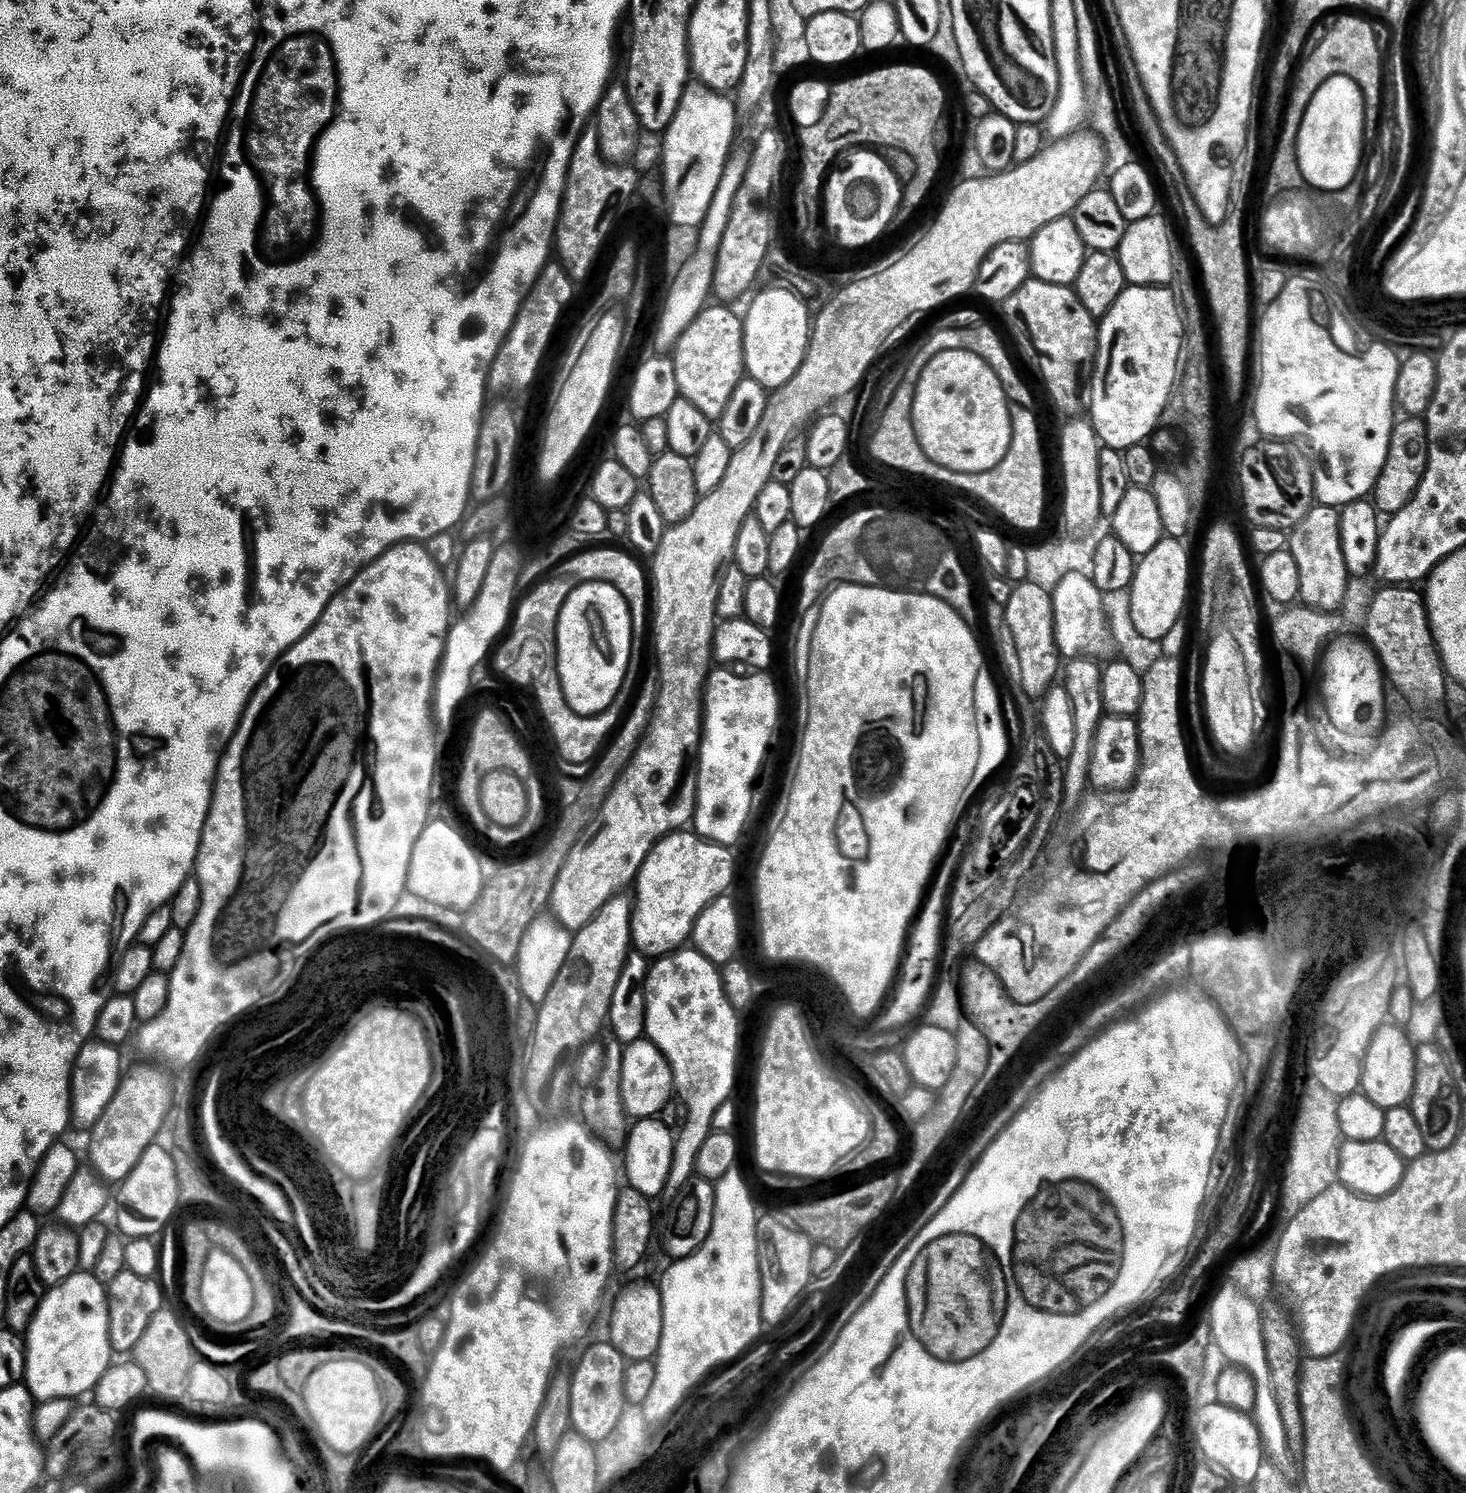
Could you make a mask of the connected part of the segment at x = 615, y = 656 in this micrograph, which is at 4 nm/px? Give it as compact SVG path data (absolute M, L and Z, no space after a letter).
M580 582L566 598L556 631L556 665L562 694L566 694L570 710L579 716L607 713L619 698L632 664L632 623L634 617L626 598L609 584Z

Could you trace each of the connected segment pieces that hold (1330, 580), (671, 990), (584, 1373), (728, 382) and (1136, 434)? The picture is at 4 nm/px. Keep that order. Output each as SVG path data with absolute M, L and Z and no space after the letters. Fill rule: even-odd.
M1317 503L1290 532L1290 551L1298 562L1298 578L1302 582L1299 603L1306 608L1317 608L1335 613L1348 592L1350 573L1346 558L1342 558L1340 513L1335 508Z
M684 946L669 952L649 967L644 1031L668 1059L675 1095L686 1109L676 1136L670 1178L664 1187L665 1201L679 1201L684 1189L692 1183L697 1175L698 1152L713 1132L714 1116L724 1103L733 1099L736 1067L740 1064L740 1020L741 1013L726 998L721 969L695 947Z
M610 1342L596 1344L585 1354L580 1366L571 1373L571 1431L575 1435L588 1439L595 1446L600 1446L611 1440L619 1430L624 1408L629 1405L626 1398L628 1366L629 1361L625 1360L624 1355ZM582 1382L584 1382L584 1392L582 1392Z
M709 306L690 322L690 326L682 333L674 345L674 374L678 374L678 390L683 399L694 402L700 410L711 418L719 421L722 410L726 410L726 402L730 402L730 394L734 394L738 382L745 379L744 370L744 322L739 315L735 316L728 306Z
M1129 286L1123 294L1114 302L1114 306L1099 321L1098 335L1096 338L1096 358L1094 367L1090 373L1090 388L1092 384L1092 413L1090 419L1096 436L1105 448L1113 448L1119 452L1125 452L1130 446L1138 446L1145 443L1157 428L1161 427L1160 415L1168 408L1168 403L1174 400L1174 393L1178 388L1178 377L1182 372L1182 353L1184 350L1184 318L1180 310L1180 302L1176 299L1176 293L1171 287L1161 286L1159 288L1137 288Z

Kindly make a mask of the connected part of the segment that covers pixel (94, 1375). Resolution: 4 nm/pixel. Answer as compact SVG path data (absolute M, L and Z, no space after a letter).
M91 1271L75 1272L57 1288L47 1289L44 1300L34 1314L32 1324L26 1333L28 1361L24 1371L26 1387L33 1401L49 1400L75 1401L75 1396L84 1396L95 1389L96 1383L114 1363L110 1342L110 1318L108 1317L108 1294L105 1281L99 1280Z

